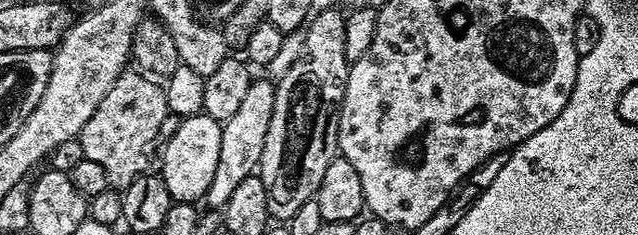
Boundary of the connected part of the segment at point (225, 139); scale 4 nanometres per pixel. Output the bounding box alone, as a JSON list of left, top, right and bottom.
[204,78,275,209]

